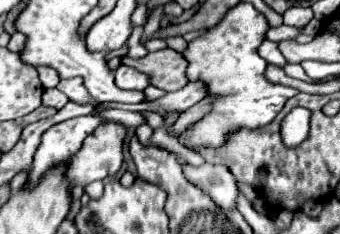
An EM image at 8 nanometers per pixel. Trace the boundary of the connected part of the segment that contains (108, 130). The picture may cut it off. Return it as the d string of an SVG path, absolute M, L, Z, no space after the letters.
M104 120L96 132L92 132L76 156L70 160L68 178L72 184L90 184L94 180L112 178L124 160L124 140L128 128L118 122Z

